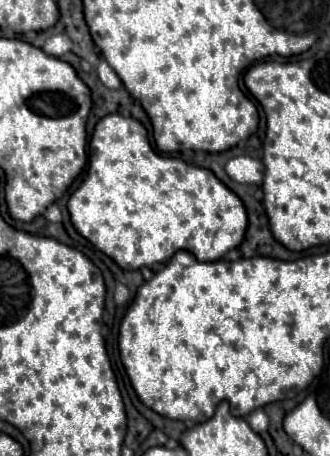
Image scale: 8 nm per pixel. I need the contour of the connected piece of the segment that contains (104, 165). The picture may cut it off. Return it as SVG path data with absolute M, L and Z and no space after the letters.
M106 115L102 117L96 127L94 133L90 137L90 155L88 155L88 171L84 181L80 183L80 187L70 195L68 199L68 213L70 213L70 223L76 229L76 233L80 233L84 239L88 239L96 249L100 249L104 255L108 255L118 267L122 269L140 269L140 267L152 267L156 263L166 263L168 259L172 259L178 251L188 251L192 253L198 261L216 261L220 259L224 253L228 253L230 249L238 247L240 241L244 239L244 231L248 225L248 217L246 217L246 209L242 205L242 201L220 181L216 179L216 175L208 169L200 169L200 167L192 167L188 163L184 163L182 159L174 159L174 157L160 157L146 135L146 129L140 121L132 119L132 117L122 117L122 115Z

